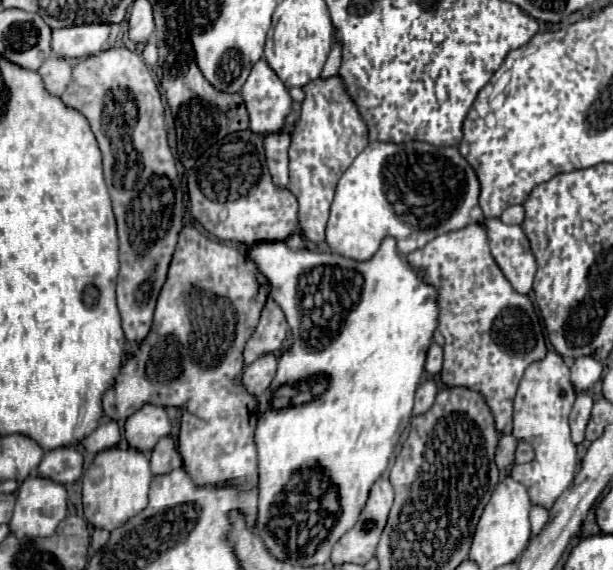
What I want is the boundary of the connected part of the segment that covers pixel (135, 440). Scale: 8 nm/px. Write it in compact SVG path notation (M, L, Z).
M145 404L125 420L125 438L131 448L149 452L161 436L171 432L171 422L161 406Z

